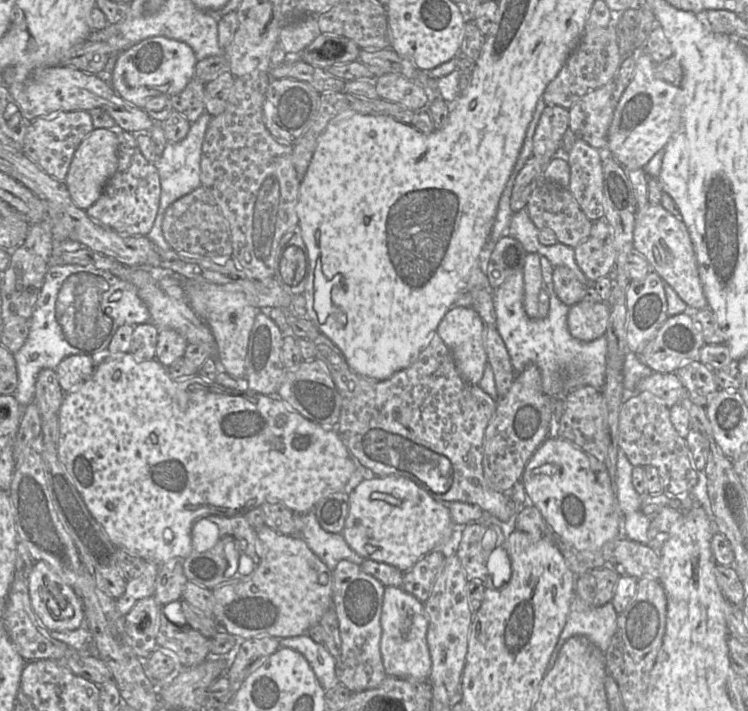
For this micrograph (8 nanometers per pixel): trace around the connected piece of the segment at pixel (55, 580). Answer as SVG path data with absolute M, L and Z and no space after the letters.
M44 561L35 562L29 575L28 591L32 609L49 631L71 631L84 625L84 607L74 589Z

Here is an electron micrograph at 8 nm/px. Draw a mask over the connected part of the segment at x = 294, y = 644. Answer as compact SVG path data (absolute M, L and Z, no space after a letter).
M307 635L281 638L279 643L281 647L291 648L306 658L325 691L338 683L336 658L322 644L316 643Z

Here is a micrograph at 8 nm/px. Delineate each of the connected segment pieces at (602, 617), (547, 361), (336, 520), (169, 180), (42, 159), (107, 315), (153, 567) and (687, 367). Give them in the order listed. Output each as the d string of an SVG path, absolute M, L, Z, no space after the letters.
M574 594L565 626L552 652L547 671L554 666L564 643L574 635L584 635L601 651L606 651L617 629L617 617L618 613L611 601L595 607Z
M540 255L542 277L549 296L549 311L545 318L530 318L524 309L524 274L520 269L509 276L502 285L493 289L496 312L496 328L503 339L516 374L529 364L538 366L542 387L550 398L564 400L567 395L582 386L601 389L605 381L607 338L605 334L593 341L574 338L567 325L569 306L564 304L554 289L553 270L549 260Z
M341 491L331 494L317 502L312 510L325 531L341 533L349 512L349 493Z
M203 113L195 122L191 123L187 136L177 143L167 142L163 153L155 161L154 165L157 168L161 186L159 207L155 221L157 217L164 217L166 209L174 201L191 193L201 185L202 143L211 119L212 116L210 114Z
M85 110L60 111L38 117L27 126L22 152L45 173L64 181L75 151L93 129L92 118Z
M94 265L49 266L31 316L27 339L14 353L18 386L12 395L25 407L34 402L36 378L42 369L55 370L68 356L107 352L120 326L143 323L150 323L150 312L130 282Z
M146 561L143 573L127 581L123 595L116 599L117 610L123 617L139 600L154 595L157 573L158 565Z
M700 361L683 363L673 373L688 390L690 399L701 406L707 405L709 395L720 390L714 370Z

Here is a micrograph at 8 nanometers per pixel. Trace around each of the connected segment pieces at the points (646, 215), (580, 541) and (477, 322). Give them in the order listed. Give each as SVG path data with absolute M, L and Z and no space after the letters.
M649 205L636 211L633 233L634 251L642 255L662 280L669 284L690 310L707 307L700 280L696 254L688 229L680 217L676 217L661 205Z
M548 437L533 453L532 457L528 461L524 473L521 478L525 491L529 497L529 500L536 506L542 514L545 522L548 526L558 534L564 541L570 543L578 550L596 551L600 549L605 543L616 539L620 536L620 518L616 514L614 507L614 492L612 490L612 483L608 474L605 463L600 463L591 454L586 453L576 445L572 444L568 440L561 437Z
M451 307L440 321L437 334L450 349L457 371L469 384L479 385L487 364L484 322L473 307Z

